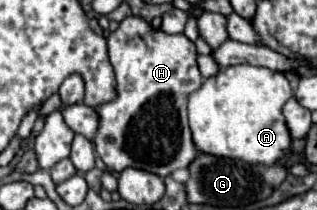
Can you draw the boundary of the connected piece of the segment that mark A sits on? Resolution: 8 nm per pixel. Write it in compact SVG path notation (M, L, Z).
M236 65L236 67L224 69L218 75L206 79L202 87L188 97L188 119L190 119L194 145L202 153L240 159L252 165L258 165L258 163L274 165L278 163L280 157L286 155L292 143L286 119L282 115L282 107L290 97L292 97L292 85L278 71L272 71L266 67L254 67L254 65Z

